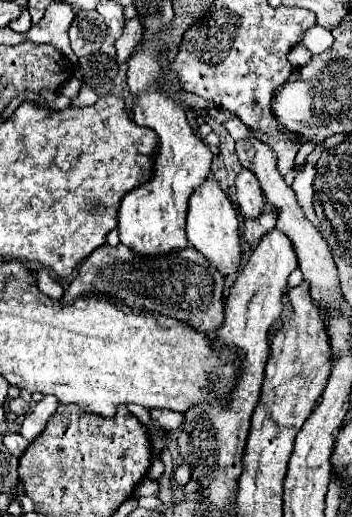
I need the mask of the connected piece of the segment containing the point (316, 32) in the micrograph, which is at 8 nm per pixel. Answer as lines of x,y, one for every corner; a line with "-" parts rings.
313,25
313,27
305,33
305,37
303,37
301,43
303,43
303,47
307,47
311,53
323,53
323,51
327,51
327,49
331,47
333,35
331,35
331,31
321,29
319,25

